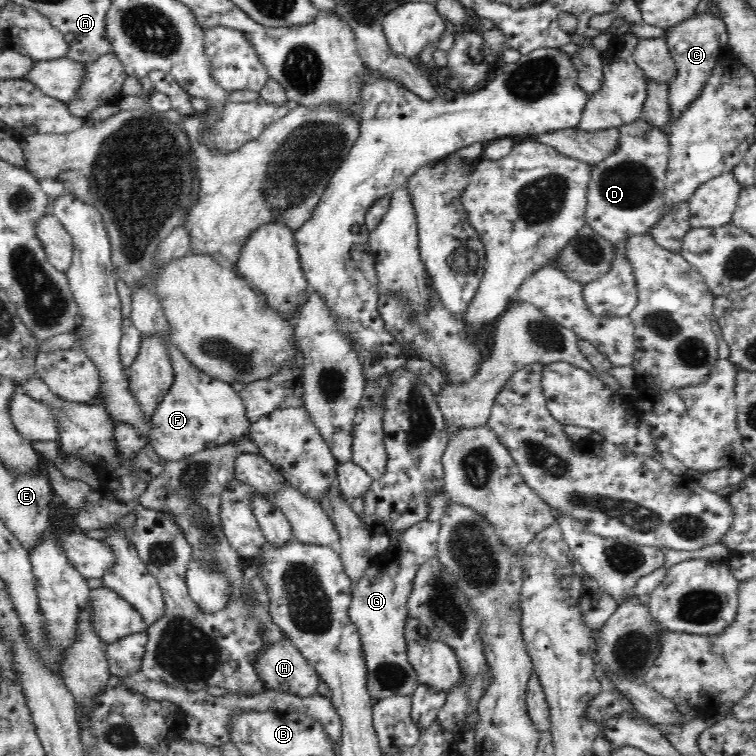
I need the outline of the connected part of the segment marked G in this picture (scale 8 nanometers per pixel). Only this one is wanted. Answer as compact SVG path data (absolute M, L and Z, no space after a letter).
M429 518L418 522L407 530L391 533L388 550L372 560L371 566L366 570L365 576L355 584L352 589L352 598L349 606L349 617L360 633L362 641L362 656L368 669L367 687L372 698L376 700L390 696L410 696L419 685L418 673L407 657L406 624L410 618L407 602L413 589L413 582L426 560L437 555L438 538L441 523L432 522Z

